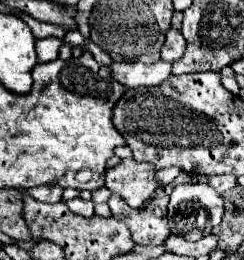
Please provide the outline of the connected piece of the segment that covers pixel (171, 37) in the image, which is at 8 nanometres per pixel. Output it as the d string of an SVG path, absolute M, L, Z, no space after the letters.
M170 28L166 32L166 42L162 46L162 58L166 62L176 62L176 60L180 60L180 56L184 56L184 52L186 52L184 36L180 34L180 30Z

